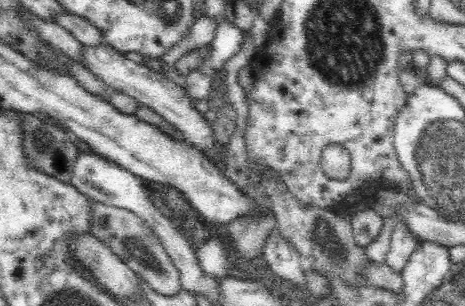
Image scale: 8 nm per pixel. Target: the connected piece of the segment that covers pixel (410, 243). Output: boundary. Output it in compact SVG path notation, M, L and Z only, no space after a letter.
M399 221L394 226L390 239L390 249L386 254L385 262L394 271L397 271L398 273L401 272L419 243L419 240L415 238L414 234L406 227L406 225Z

